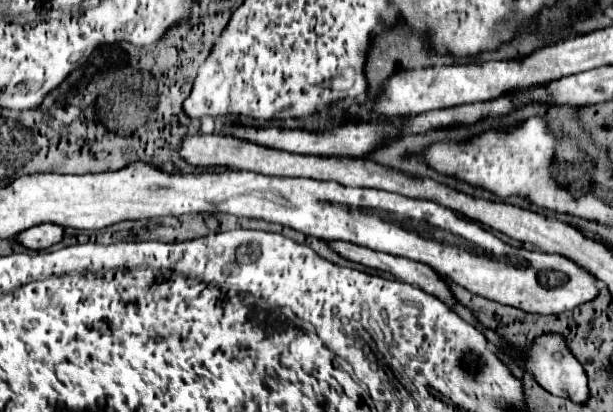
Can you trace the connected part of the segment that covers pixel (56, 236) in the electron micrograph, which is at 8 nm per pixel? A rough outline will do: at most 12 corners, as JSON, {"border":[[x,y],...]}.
{"border":[[41,223],[19,233],[29,249],[47,249],[59,243],[65,229]]}

